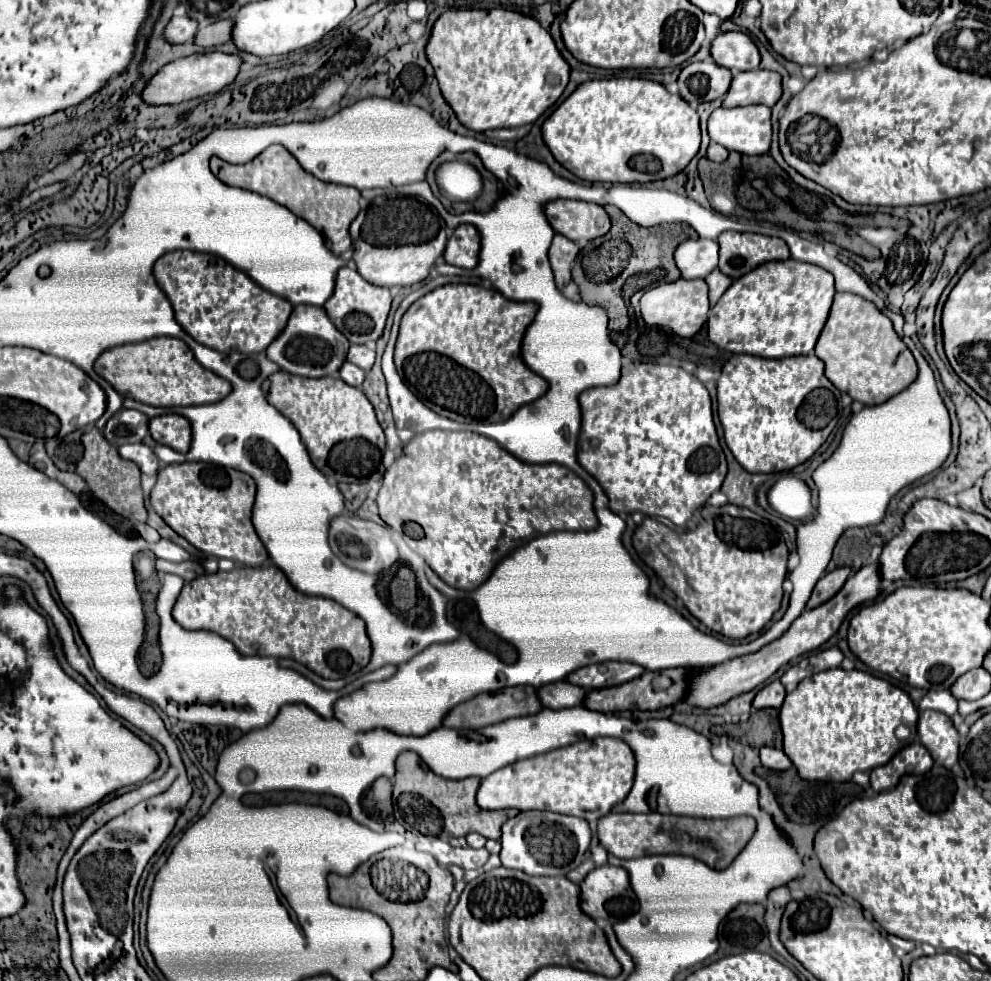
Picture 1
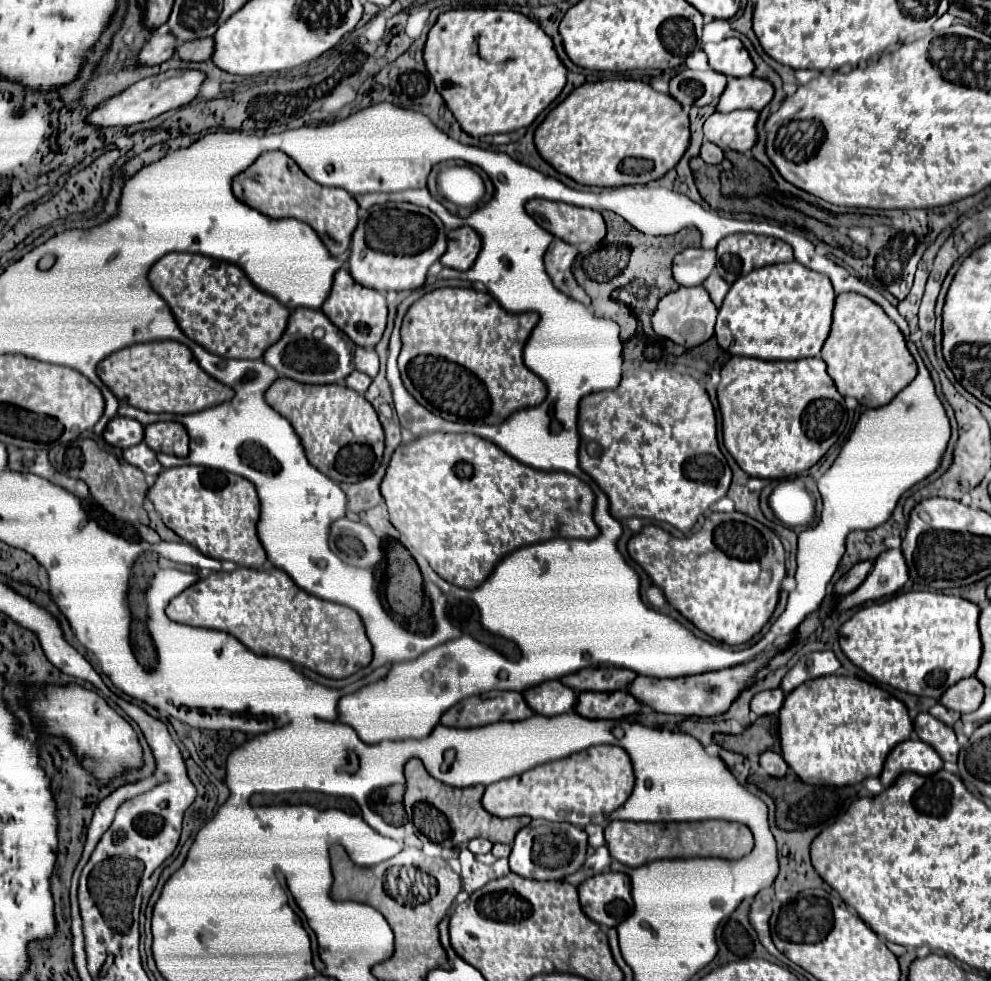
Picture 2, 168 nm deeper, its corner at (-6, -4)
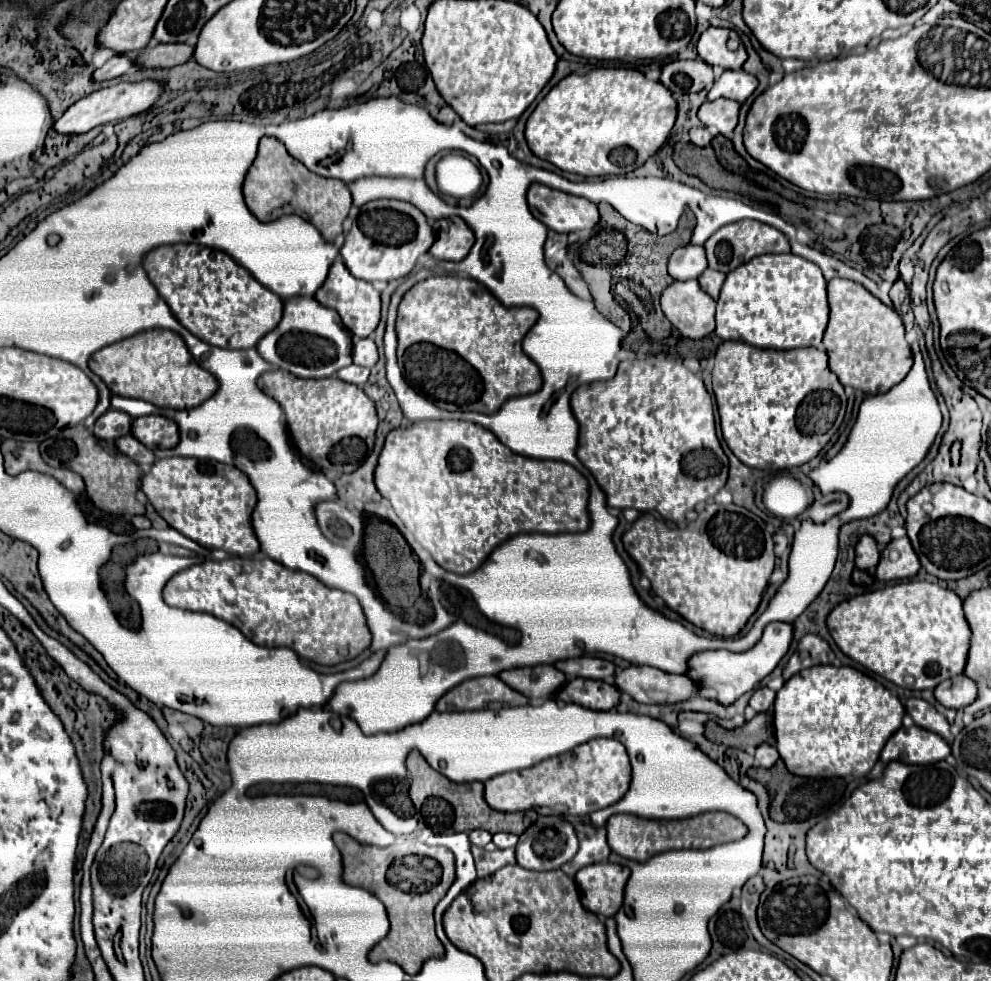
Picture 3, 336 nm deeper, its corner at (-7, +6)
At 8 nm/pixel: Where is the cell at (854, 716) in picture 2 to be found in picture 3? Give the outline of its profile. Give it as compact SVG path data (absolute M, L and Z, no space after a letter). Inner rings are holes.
M809 667L791 677L775 697L773 727L785 767L799 777L865 777L887 739L901 727L905 709L881 683L853 667Z

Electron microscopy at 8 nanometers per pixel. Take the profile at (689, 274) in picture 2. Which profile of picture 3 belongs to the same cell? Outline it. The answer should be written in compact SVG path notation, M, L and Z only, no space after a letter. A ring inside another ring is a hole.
M687 245L673 251L669 257L669 275L675 281L697 279L707 269L705 249L699 245Z

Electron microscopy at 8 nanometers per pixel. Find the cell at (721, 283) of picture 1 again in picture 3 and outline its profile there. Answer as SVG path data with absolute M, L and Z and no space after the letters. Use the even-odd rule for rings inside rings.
M707 269L697 281L699 281L701 289L703 289L709 297L717 299L717 297L719 297L719 291L721 291L721 285L723 285L723 281L725 281L725 273L719 273L719 271Z

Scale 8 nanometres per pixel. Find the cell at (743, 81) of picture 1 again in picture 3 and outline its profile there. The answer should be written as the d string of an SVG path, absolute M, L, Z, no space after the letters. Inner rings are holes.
M743 69L737 71L723 71L723 75L719 79L715 79L711 91L707 93L707 99L715 101L719 97L725 99L733 99L733 101L745 101L757 87L757 79L749 73L745 73Z

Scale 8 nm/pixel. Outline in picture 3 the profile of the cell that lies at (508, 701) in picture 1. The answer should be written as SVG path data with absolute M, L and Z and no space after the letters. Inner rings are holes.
M477 677L449 689L439 701L437 711L463 711L463 709L503 709L527 705L529 699L511 689L499 677Z

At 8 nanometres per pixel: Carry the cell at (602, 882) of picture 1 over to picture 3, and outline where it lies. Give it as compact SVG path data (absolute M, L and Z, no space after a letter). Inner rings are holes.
M615 863L587 865L575 875L583 907L603 917L613 917L623 905L623 889L627 879L629 869Z

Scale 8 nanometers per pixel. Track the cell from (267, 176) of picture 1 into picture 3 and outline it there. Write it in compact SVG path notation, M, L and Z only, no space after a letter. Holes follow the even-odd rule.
M275 137L261 139L257 159L253 161L243 183L243 195L249 211L259 221L275 221L283 215L299 215L315 225L327 241L333 241L343 231L343 221L351 209L351 193L343 181L325 179L311 173L303 163L291 157L285 145Z

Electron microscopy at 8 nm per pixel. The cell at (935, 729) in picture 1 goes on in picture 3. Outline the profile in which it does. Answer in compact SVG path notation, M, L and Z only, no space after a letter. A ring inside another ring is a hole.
M911 697L905 703L905 711L915 721L915 725L919 725L923 729L929 729L929 731L935 731L935 733L939 733L947 741L953 739L953 735L949 731L947 719L933 705L929 705L927 701L917 699L917 697Z

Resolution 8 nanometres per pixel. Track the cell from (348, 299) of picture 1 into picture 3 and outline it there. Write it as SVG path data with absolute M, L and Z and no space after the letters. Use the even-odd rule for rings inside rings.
M337 259L331 269L329 269L329 275L325 279L325 283L319 287L319 291L315 293L315 299L325 305L325 307L331 307L335 309L339 315L341 315L341 321L343 325L357 337L367 337L375 331L377 323L379 323L379 317L381 317L381 299L379 299L379 291L373 289L371 283L367 281L361 281L361 279L355 279L349 269L343 265L341 259Z

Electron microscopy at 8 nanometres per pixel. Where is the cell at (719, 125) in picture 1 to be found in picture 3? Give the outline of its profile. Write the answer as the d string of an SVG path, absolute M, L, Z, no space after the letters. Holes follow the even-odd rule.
M715 99L715 101L705 101L699 107L699 119L705 127L729 137L737 125L737 115L739 115L739 103L731 99Z

